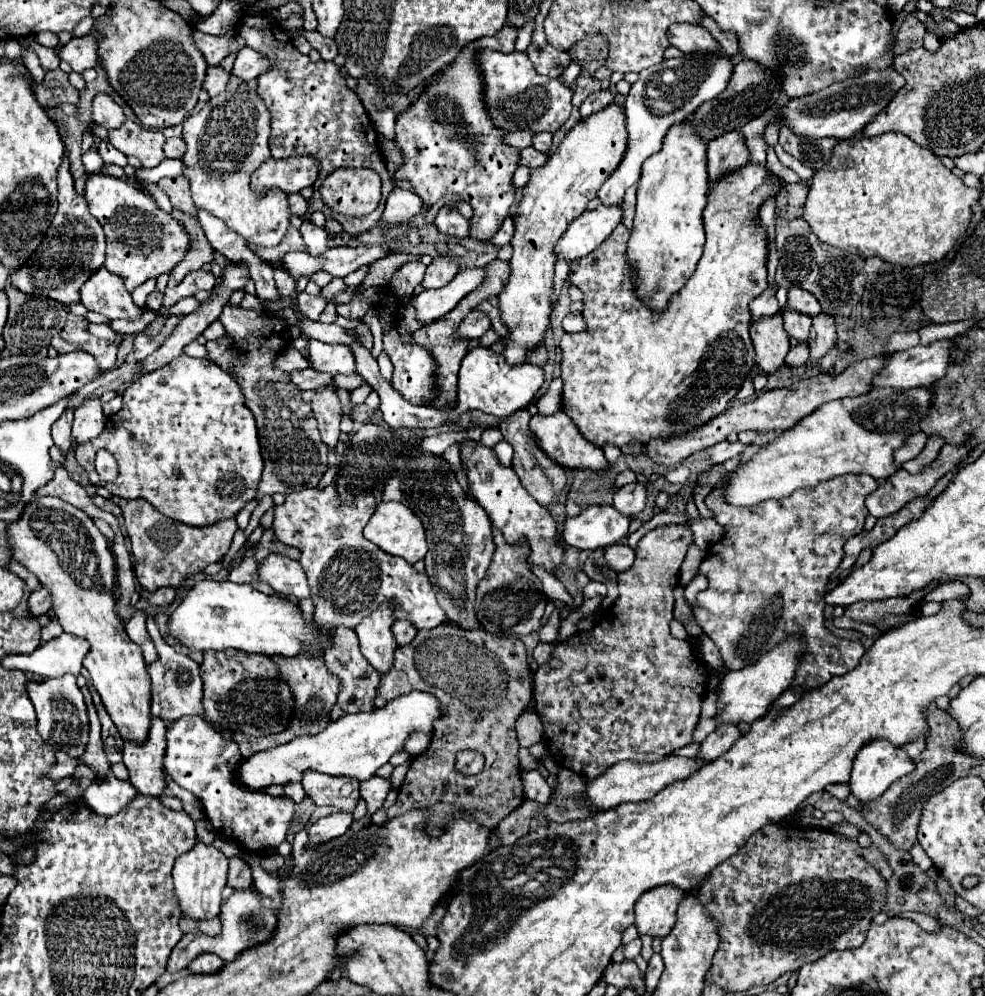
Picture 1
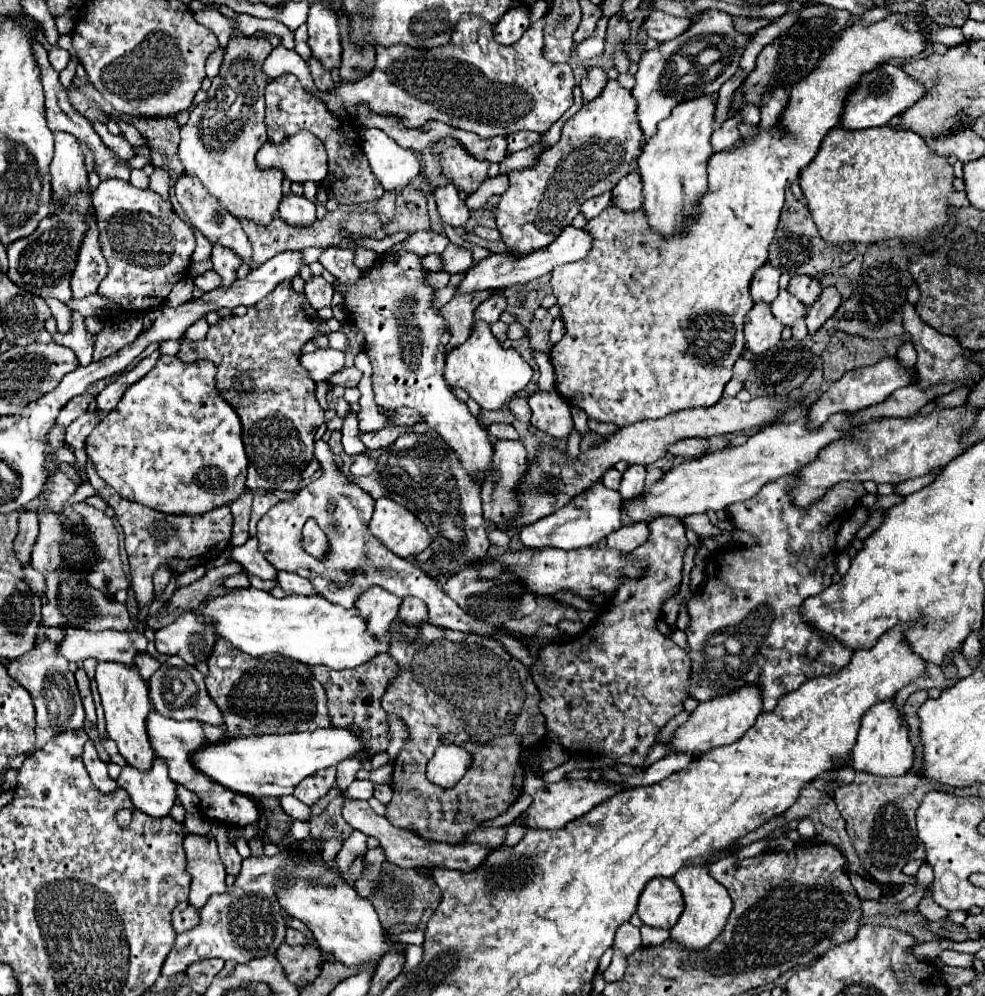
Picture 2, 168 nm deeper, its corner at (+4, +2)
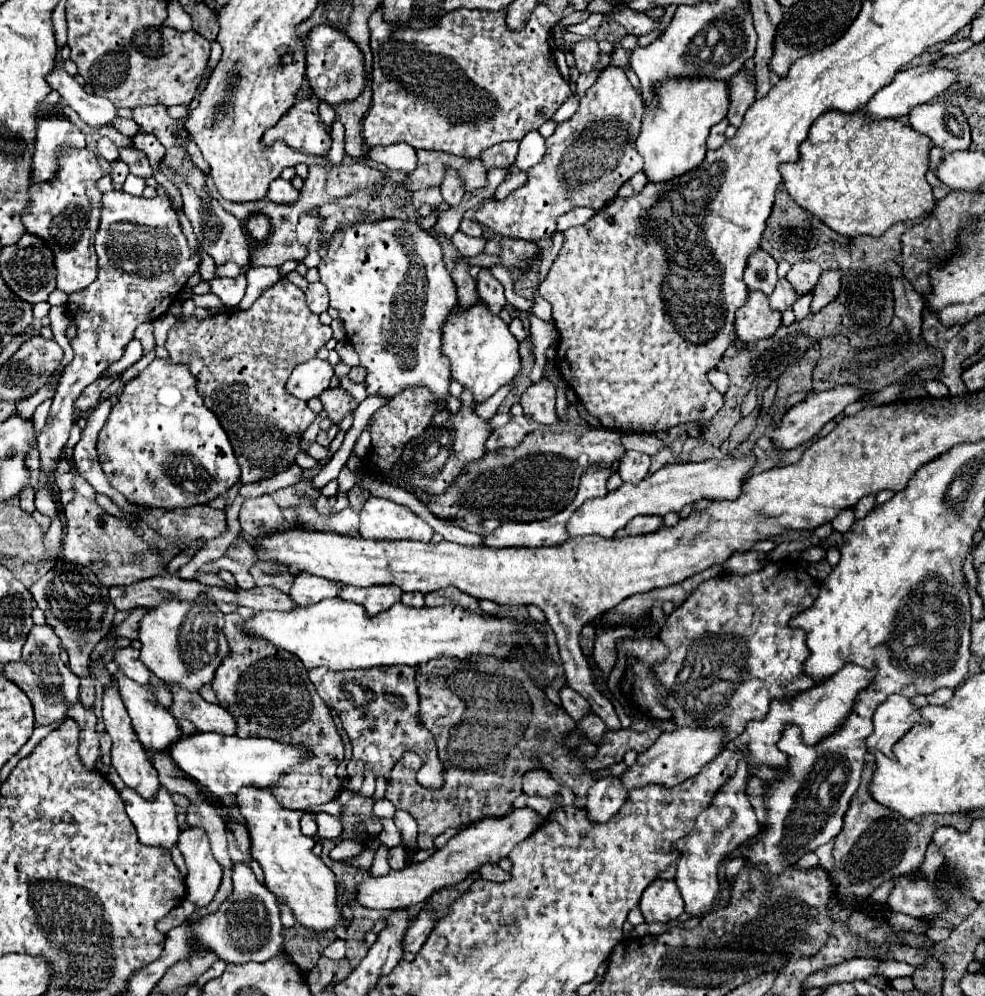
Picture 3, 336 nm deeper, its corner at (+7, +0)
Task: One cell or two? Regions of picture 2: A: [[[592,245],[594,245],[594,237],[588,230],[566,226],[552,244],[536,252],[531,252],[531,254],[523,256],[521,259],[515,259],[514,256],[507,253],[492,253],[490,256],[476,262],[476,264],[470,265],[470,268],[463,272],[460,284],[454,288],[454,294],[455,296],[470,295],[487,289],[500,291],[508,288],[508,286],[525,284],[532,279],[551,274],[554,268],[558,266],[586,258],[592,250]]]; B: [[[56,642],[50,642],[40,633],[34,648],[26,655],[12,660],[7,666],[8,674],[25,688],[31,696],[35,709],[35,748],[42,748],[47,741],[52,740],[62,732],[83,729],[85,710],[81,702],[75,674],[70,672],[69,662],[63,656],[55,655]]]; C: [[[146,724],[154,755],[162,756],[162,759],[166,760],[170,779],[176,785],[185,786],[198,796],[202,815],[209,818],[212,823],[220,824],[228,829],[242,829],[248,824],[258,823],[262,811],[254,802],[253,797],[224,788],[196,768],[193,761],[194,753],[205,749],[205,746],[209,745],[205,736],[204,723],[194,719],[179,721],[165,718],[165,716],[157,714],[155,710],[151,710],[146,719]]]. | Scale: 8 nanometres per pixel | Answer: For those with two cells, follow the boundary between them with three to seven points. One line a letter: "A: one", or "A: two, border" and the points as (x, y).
A: one
B: one
C: one

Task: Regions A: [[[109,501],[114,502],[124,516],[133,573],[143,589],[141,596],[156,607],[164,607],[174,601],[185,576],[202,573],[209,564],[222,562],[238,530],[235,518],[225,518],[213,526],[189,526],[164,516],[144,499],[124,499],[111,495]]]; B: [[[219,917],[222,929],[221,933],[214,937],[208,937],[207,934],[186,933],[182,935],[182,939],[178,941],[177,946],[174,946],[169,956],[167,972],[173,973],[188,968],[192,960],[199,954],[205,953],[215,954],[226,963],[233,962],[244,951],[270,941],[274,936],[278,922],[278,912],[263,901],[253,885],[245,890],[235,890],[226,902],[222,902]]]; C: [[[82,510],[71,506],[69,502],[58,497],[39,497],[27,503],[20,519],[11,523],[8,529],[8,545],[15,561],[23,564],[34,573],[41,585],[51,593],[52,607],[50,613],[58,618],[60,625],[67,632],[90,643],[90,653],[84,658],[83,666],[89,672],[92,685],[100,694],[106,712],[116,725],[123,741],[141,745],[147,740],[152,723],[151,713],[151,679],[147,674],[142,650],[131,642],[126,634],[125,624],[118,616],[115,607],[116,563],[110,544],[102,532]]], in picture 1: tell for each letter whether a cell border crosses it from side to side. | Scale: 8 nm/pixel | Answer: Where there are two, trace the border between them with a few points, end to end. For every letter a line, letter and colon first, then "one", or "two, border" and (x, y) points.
A: two, border (176, 589), (165, 585), (152, 592), (143, 591)
B: one
C: one

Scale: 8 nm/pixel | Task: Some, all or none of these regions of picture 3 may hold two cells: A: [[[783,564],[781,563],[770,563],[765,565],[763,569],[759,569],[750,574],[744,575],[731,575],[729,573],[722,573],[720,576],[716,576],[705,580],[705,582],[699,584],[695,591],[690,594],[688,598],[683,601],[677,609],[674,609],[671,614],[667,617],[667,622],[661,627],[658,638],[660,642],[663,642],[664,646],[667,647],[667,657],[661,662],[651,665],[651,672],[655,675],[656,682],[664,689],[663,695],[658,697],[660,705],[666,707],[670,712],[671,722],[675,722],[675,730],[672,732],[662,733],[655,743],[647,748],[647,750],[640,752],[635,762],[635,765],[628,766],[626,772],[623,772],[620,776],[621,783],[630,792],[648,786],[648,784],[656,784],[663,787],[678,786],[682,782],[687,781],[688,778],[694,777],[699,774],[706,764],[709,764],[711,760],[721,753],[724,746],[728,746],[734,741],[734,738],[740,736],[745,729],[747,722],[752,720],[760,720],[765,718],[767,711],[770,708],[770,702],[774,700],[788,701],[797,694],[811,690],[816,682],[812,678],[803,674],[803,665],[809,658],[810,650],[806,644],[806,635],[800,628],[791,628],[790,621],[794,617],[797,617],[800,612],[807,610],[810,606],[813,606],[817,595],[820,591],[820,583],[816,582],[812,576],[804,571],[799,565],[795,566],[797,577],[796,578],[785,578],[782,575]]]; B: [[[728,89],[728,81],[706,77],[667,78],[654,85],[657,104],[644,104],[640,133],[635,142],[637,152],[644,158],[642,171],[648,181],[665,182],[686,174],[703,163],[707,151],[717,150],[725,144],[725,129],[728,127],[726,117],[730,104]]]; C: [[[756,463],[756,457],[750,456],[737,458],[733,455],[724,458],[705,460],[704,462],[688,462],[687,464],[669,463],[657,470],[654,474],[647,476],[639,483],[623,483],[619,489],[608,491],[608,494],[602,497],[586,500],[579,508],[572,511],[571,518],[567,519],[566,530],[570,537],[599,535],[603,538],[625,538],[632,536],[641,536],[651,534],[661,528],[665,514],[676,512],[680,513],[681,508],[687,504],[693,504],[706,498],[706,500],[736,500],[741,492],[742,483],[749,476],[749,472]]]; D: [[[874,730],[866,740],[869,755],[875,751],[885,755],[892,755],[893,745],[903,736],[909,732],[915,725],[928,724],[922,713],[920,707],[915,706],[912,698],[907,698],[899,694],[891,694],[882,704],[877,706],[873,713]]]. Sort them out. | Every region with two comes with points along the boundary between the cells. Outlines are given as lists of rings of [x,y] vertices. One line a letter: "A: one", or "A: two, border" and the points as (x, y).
A: two, border (675, 729), (681, 726), (721, 728), (724, 731), (723, 746)
B: two, border (725, 119), (717, 122), (709, 130), (705, 141), (707, 150)
C: two, border (661, 516), (659, 514), (635, 516), (614, 536)
D: one

